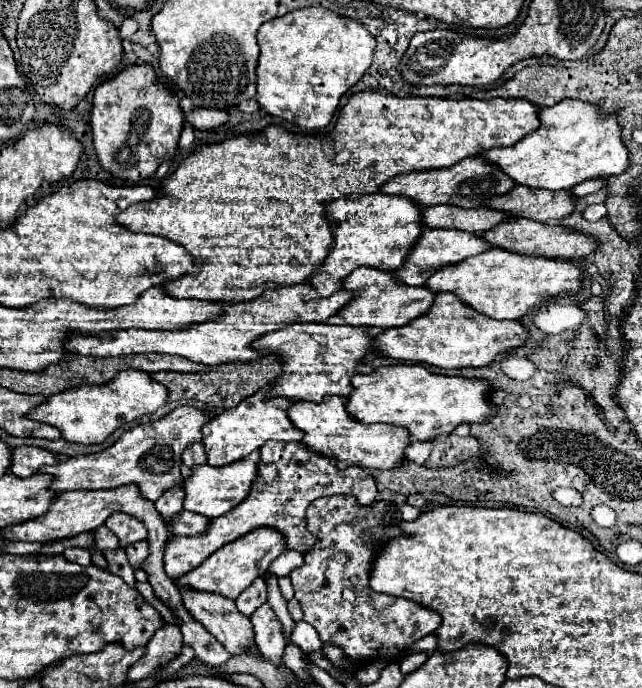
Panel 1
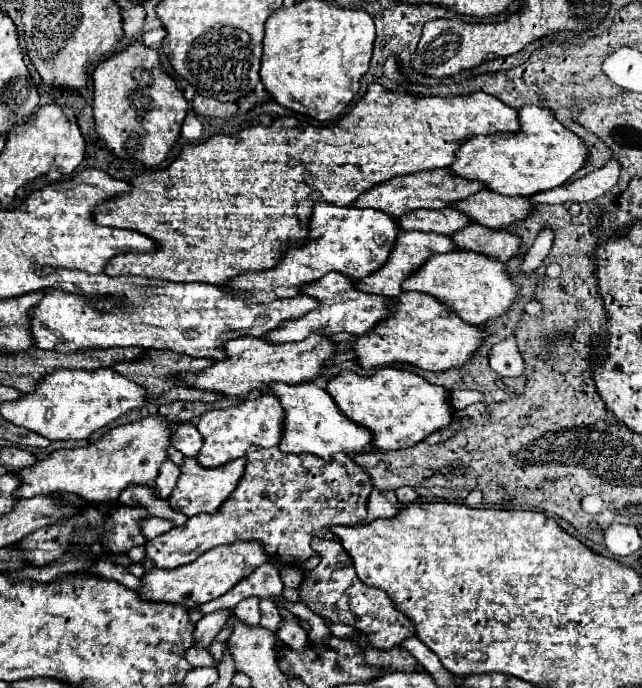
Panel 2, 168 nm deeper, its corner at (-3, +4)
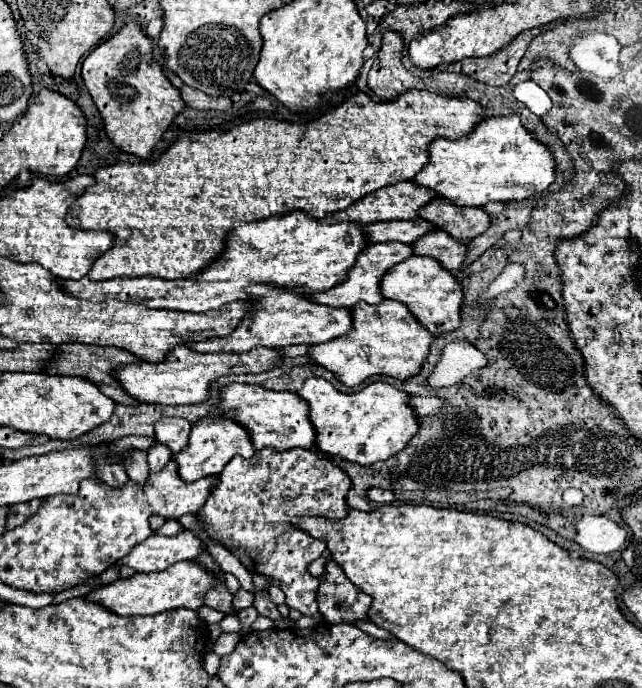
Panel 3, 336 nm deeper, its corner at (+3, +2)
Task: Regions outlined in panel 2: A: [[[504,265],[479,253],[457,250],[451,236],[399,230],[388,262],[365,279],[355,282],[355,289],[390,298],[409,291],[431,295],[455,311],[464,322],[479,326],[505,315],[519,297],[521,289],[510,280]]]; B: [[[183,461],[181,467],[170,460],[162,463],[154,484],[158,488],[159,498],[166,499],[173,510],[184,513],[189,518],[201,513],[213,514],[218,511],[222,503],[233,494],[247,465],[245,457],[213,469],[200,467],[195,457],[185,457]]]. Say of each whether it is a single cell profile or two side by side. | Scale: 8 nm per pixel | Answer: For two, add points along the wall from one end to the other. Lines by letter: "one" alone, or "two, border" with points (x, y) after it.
A: two, border (457, 250), (432, 254), (401, 284), (401, 291)
B: two, border (180, 467), (177, 480), (168, 495), (168, 499)

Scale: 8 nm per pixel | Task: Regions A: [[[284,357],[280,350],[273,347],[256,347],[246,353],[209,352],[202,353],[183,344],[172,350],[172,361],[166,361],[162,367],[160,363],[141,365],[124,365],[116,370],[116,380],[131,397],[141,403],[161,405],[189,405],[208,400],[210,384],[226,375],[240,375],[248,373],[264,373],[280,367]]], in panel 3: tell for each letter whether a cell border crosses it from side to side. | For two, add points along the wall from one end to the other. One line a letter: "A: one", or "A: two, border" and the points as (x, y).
A: one

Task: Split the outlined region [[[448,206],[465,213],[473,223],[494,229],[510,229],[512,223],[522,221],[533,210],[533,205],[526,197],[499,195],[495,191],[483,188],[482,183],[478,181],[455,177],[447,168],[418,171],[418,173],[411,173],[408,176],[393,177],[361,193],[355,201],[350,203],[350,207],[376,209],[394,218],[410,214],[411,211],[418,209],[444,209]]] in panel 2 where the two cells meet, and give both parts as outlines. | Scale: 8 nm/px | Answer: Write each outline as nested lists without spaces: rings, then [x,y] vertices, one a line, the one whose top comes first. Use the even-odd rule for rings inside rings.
[[[447,168],[418,171],[408,176],[393,177],[384,183],[375,185],[372,189],[361,193],[355,201],[350,203],[350,207],[376,209],[397,218],[418,209],[444,209],[450,206],[450,203],[470,198],[470,195],[478,193],[481,189],[483,189],[482,183],[455,177]]]
[[[488,188],[450,206],[465,213],[473,223],[494,229],[510,229],[512,223],[522,221],[533,210],[526,197],[506,197]]]

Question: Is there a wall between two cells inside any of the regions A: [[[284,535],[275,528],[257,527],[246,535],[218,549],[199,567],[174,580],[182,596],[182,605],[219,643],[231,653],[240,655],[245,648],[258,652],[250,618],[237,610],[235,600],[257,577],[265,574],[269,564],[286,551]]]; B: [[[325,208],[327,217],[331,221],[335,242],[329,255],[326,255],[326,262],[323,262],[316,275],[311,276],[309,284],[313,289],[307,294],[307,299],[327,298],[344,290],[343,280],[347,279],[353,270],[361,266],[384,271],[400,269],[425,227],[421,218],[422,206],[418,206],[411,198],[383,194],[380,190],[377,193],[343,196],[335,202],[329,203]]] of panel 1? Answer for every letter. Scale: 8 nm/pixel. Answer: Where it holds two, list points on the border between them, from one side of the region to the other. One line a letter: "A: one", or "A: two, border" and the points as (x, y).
A: two, border (178, 586), (191, 586), (199, 591), (215, 592), (234, 600)
B: one

